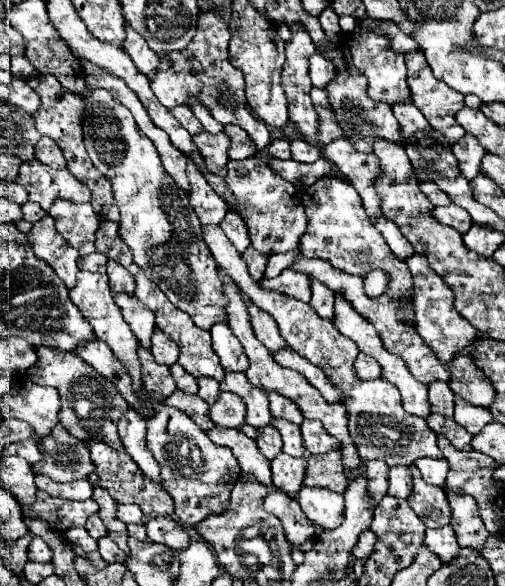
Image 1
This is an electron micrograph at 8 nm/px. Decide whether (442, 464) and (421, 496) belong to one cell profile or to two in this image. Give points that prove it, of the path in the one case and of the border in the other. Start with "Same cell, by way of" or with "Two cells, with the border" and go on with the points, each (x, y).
Two cells, with the border (414, 464), (420, 470), (422, 479), (426, 483), (428, 483), (428, 485), (433, 485), (434, 487), (441, 487), (443, 490), (445, 490)

